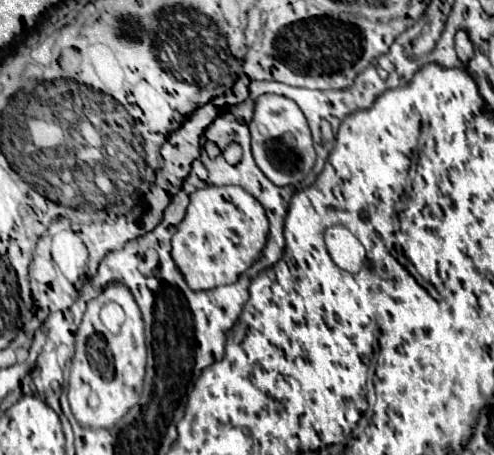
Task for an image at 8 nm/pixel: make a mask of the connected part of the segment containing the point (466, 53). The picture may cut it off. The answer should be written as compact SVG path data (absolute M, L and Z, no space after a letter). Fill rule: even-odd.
M459 29L455 33L455 49L457 49L457 55L463 63L467 63L473 57L473 43L469 41L469 35L465 29Z

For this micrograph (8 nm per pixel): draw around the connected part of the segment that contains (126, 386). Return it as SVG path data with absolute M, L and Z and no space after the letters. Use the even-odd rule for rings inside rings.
M109 283L99 297L87 303L87 311L75 333L75 357L69 373L71 411L83 427L109 429L139 401L147 364L147 342L143 327L139 305L123 283ZM109 301L119 303L125 311L125 323L121 325L119 333L111 333L99 319L99 311Z

